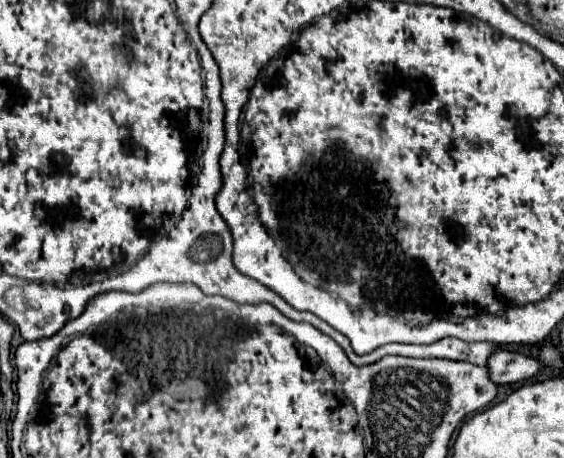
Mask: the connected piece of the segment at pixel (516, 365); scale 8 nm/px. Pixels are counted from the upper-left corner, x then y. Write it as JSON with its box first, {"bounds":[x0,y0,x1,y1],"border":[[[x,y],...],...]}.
{"bounds":[487,351,541,385],"border":[[[499,351],[491,357],[487,369],[497,385],[507,385],[507,383],[519,383],[535,377],[541,369],[541,363],[523,353]]]}

